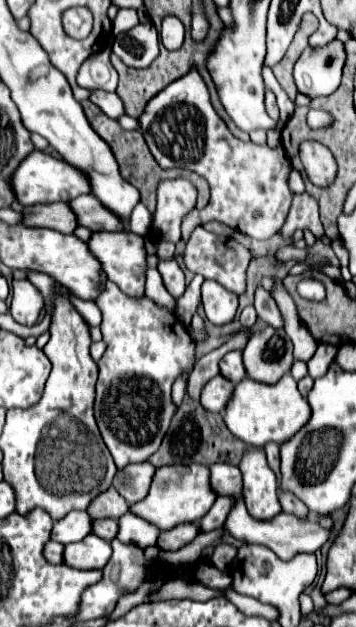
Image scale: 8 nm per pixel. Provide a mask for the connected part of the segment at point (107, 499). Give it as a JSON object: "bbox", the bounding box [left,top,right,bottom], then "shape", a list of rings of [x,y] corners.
{"bbox":[87,488,129,520],"shape":[[[109,488],[101,496],[97,496],[97,500],[93,500],[87,512],[93,518],[115,518],[117,520],[129,512],[129,504],[115,488]]]}

